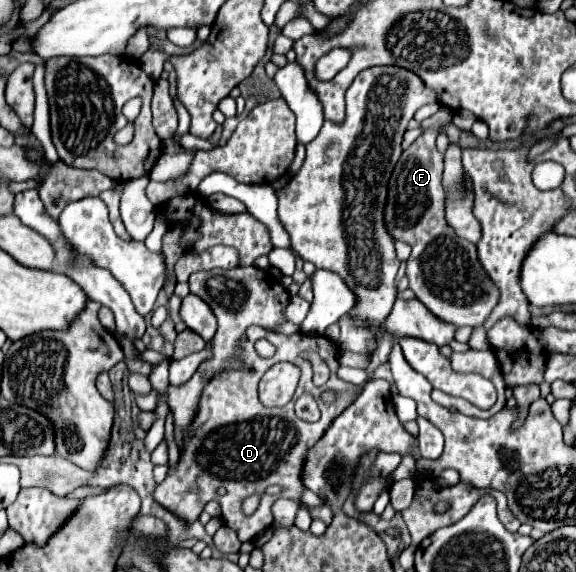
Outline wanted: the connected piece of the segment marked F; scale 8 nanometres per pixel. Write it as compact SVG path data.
M440 109L422 121L426 129L400 157L388 181L388 197L384 205L384 225L394 241L406 241L412 253L406 261L406 277L416 293L436 317L454 325L480 327L500 301L498 285L484 271L474 243L460 239L444 221L444 189L442 189L442 155L436 149L440 125L452 115Z

